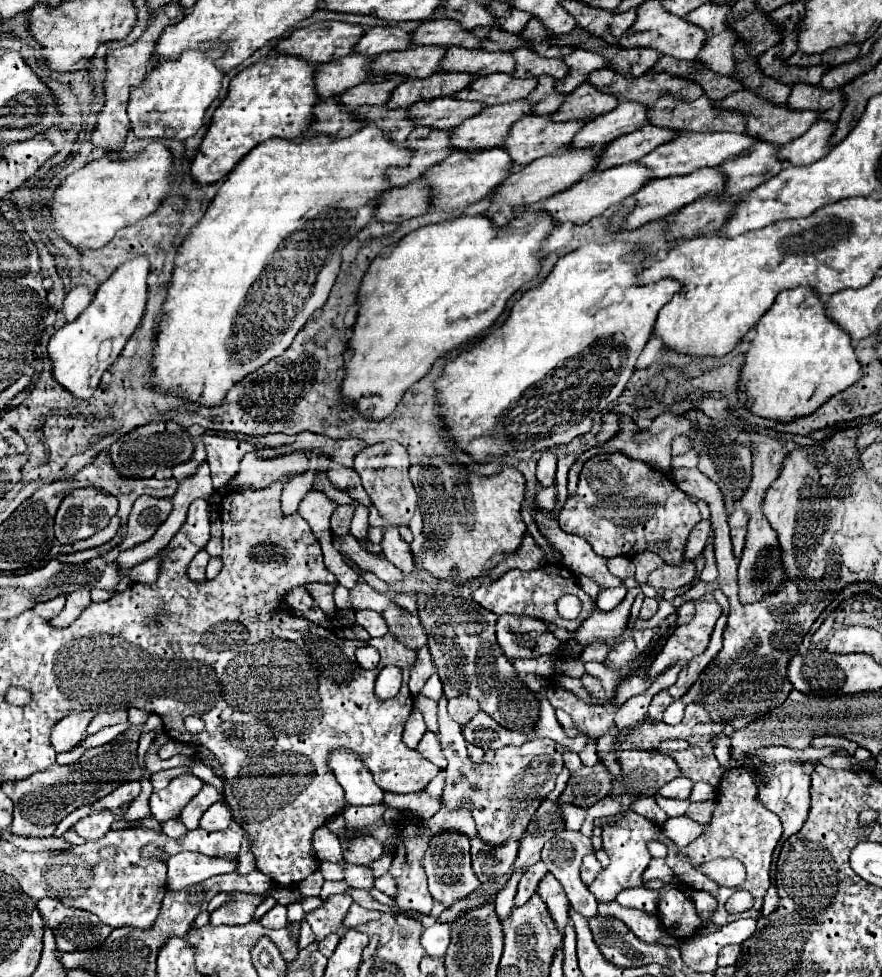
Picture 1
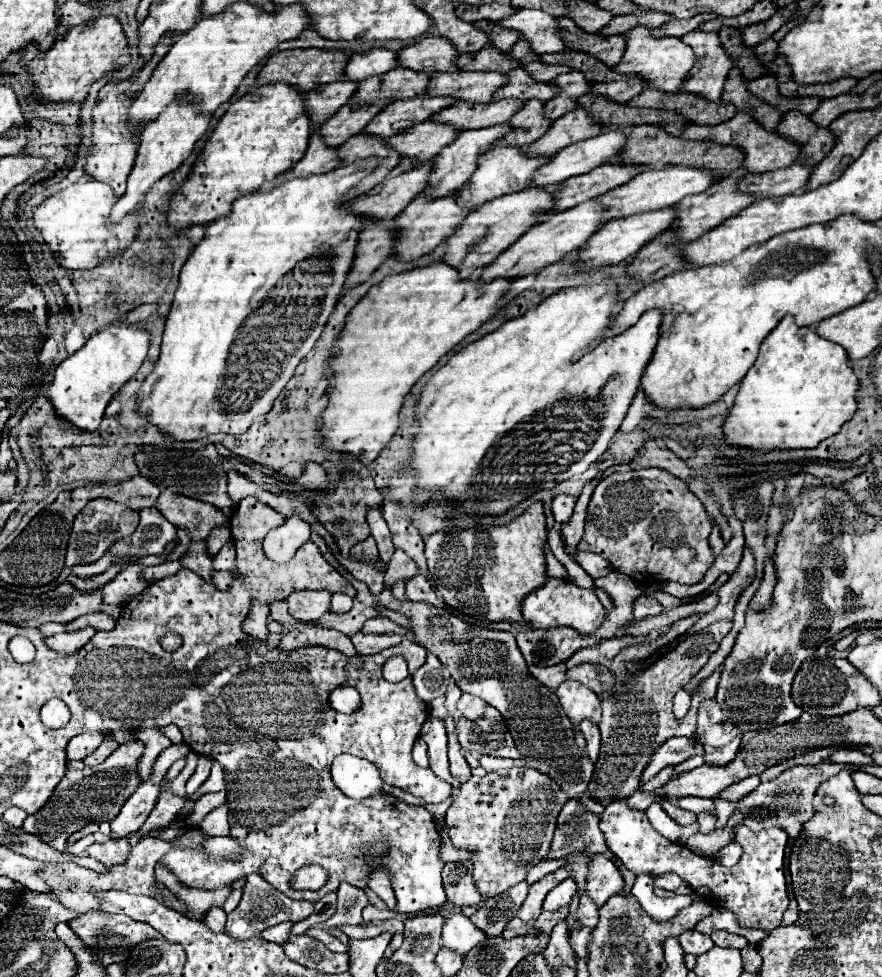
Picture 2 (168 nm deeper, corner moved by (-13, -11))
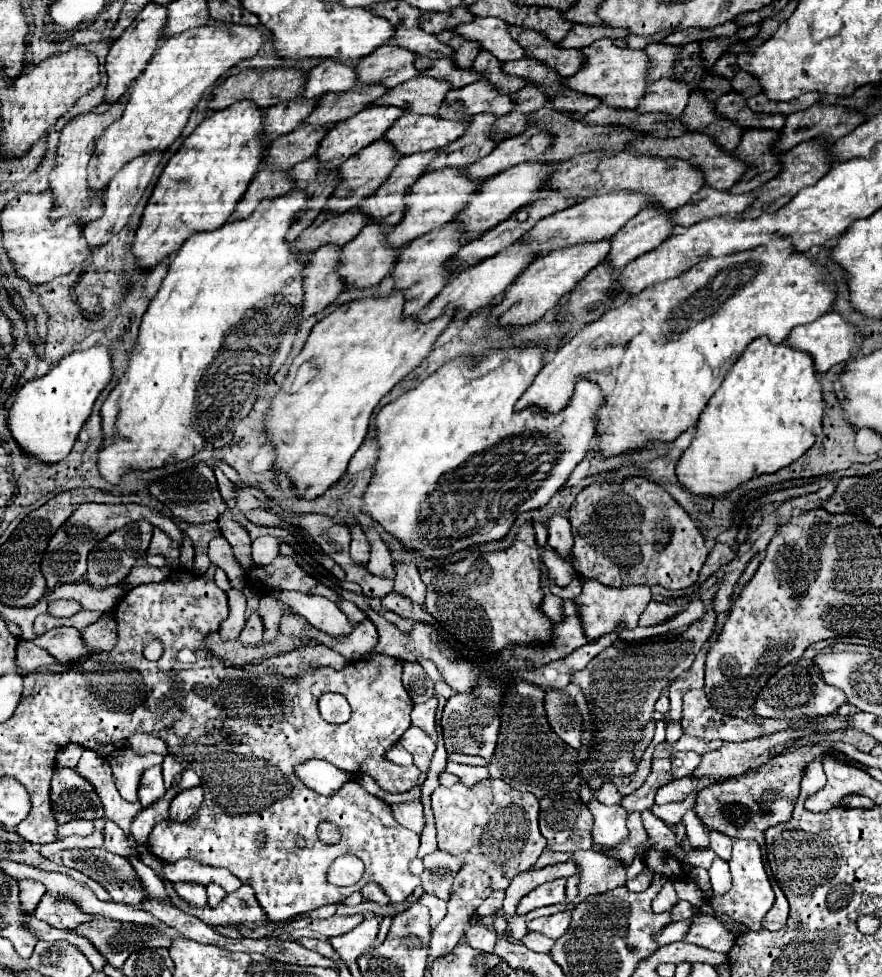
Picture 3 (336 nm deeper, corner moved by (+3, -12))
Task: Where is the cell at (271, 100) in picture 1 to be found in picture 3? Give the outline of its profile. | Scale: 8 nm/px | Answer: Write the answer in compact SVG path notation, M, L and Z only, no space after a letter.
M242 100L226 110L212 112L184 140L180 150L162 170L154 192L144 208L140 226L132 242L132 254L140 270L152 270L172 252L176 252L192 234L210 232L224 226L242 198L252 176L264 160L262 144L264 110Z

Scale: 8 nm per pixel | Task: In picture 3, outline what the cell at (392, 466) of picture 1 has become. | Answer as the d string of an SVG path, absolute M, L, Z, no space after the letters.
M396 564L396 582L394 582L394 592L408 598L412 604L424 604L426 598L426 586L420 580L420 574L416 566L410 564Z

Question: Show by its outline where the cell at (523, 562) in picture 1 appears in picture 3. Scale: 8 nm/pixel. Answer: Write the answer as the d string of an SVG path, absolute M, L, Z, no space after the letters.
M544 578L542 582L550 588L550 592L552 592L552 594L560 596L562 600L574 600L574 598L580 594L580 590L582 590L582 584L580 584L580 580L578 580L578 578L574 578L574 580L572 580L572 584L570 584L568 588L558 588L558 586L556 586L552 580L548 580L548 578Z

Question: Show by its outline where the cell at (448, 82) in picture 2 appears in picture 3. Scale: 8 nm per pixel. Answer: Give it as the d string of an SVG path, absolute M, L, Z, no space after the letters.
M418 76L390 88L384 98L378 98L372 106L398 106L412 114L436 114L450 88L452 86L444 80Z

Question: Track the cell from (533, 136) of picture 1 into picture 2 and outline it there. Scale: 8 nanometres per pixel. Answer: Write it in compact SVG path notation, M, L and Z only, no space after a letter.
M492 147L488 153L484 153L484 157L480 157L478 161L478 169L472 175L472 179L464 185L464 189L460 189L460 197L458 201L462 205L484 205L486 201L492 201L500 195L508 195L508 193L516 193L522 191L530 185L532 175L536 173L536 169L540 169L540 165L548 163L552 157L540 155L540 157L530 157L522 147Z

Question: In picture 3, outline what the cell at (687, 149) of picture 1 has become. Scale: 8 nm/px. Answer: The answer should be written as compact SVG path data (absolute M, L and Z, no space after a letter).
M618 192L618 194L598 194L580 204L574 204L566 210L560 210L552 216L542 218L526 238L536 242L536 256L550 254L552 250L560 250L564 246L574 246L578 242L598 242L598 238L612 238L630 218L634 218L644 206L650 204L646 194L638 192Z

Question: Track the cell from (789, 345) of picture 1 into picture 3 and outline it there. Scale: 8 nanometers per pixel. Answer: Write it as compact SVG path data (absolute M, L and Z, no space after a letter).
M766 336L756 338L748 344L744 354L726 374L722 386L708 400L696 424L696 436L676 464L678 482L696 496L726 498L748 480L762 474L774 474L796 462L796 458L800 458L822 432L822 416L824 398L812 358L800 350L792 350L788 344L774 346Z

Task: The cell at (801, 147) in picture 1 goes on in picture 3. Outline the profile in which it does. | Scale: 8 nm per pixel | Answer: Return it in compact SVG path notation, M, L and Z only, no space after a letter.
M704 186L692 202L676 208L676 226L694 226L700 220L708 220L714 216L724 216L724 214L742 214L744 208L748 208L754 200L754 192L748 194L730 194L726 190L714 190Z

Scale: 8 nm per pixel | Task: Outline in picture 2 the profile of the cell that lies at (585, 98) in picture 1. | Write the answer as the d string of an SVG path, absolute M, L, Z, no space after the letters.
M574 109L562 117L558 117L552 127L544 133L544 137L540 137L536 143L532 143L528 147L528 153L532 155L554 155L560 149L596 137L600 133L604 133L606 129L600 129L600 125L592 125L592 117L588 117L588 113L584 113L584 109Z

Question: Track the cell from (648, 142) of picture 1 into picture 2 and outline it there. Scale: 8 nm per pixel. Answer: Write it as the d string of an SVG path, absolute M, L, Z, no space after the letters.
M614 161L614 163L604 163L586 175L576 175L564 181L560 189L554 191L554 197L556 197L554 211L570 209L574 205L580 205L582 201L600 197L610 189L628 183L632 177L636 177L644 169L646 169L644 165L628 165L622 161Z

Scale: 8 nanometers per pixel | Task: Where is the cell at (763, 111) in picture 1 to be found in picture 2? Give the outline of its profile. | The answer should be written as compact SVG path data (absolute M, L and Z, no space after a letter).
M738 113L736 117L732 117L724 123L718 123L718 125L696 125L696 123L692 123L684 129L682 137L694 139L694 141L712 139L712 141L722 143L722 145L742 147L744 153L746 153L744 167L750 173L764 173L764 171L772 171L772 169L782 169L782 167L792 165L796 161L796 157L800 157L800 149L796 149L796 145L792 145L792 141L784 141L784 137L780 137L778 133L764 129L756 119L752 119L752 115L746 115L746 113Z

